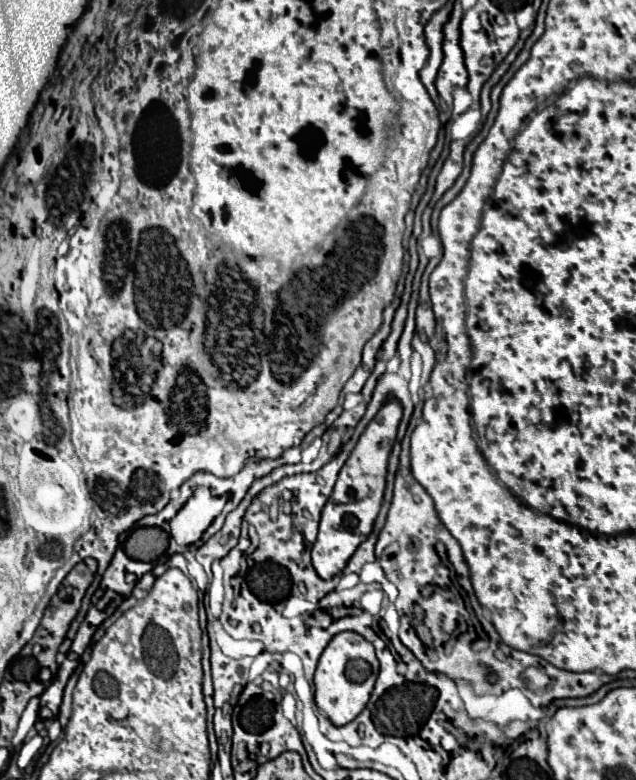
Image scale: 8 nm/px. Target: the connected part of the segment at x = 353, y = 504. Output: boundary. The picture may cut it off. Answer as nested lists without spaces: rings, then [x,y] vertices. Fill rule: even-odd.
[[[388,401],[378,415],[368,423],[364,433],[360,435],[352,455],[344,463],[338,481],[334,485],[332,497],[322,509],[320,519],[320,533],[312,547],[312,565],[320,579],[332,579],[340,571],[344,571],[348,559],[360,547],[362,541],[368,539],[374,521],[378,517],[384,489],[386,489],[386,471],[388,471],[388,457],[396,439],[396,429],[402,417],[402,407],[396,401]]]

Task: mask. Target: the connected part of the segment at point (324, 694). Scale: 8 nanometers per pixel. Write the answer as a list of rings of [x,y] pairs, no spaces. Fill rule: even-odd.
[[[352,631],[338,633],[324,649],[318,661],[318,669],[314,673],[314,689],[316,689],[314,695],[316,695],[318,709],[336,727],[352,723],[366,707],[376,677],[378,677],[378,659],[374,655],[374,647],[364,637]]]

